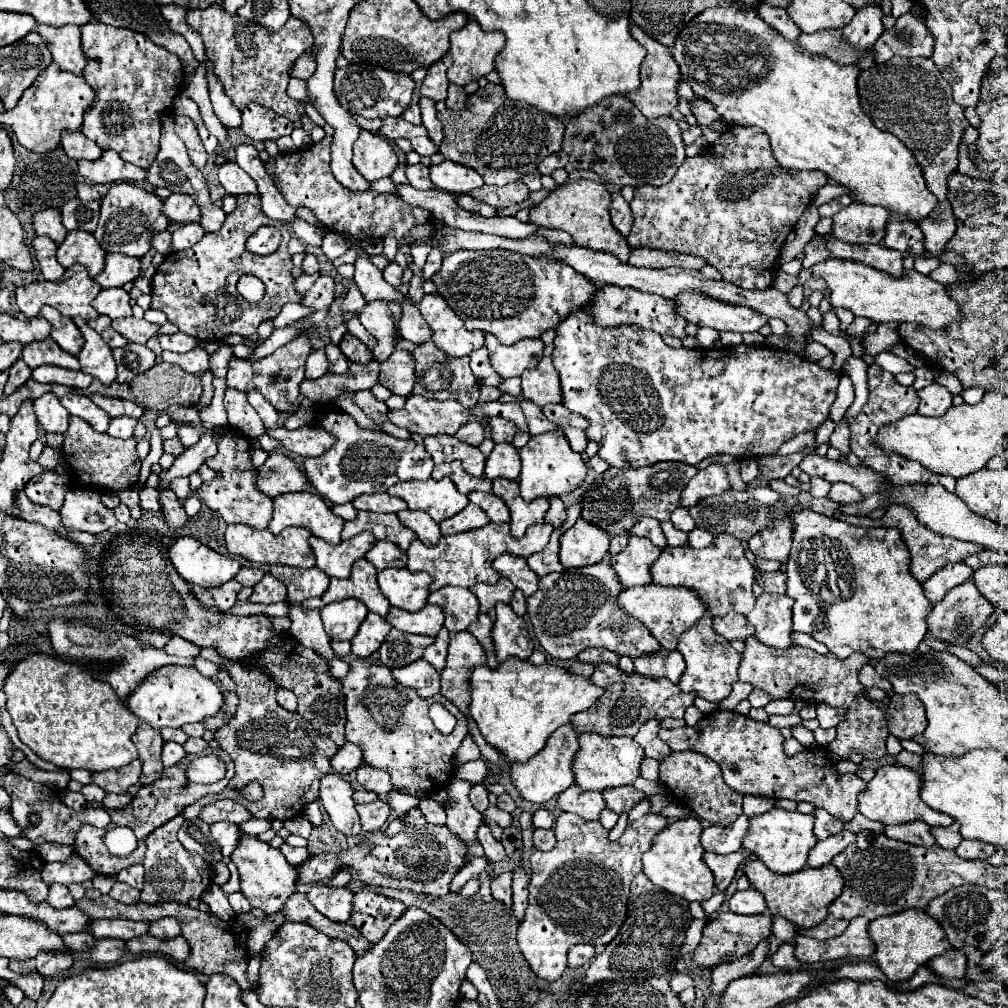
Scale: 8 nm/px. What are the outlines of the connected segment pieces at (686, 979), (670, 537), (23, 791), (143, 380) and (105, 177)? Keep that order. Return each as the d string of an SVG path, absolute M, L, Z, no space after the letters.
M675 972L673 978L671 978L671 988L673 988L675 992L683 992L687 986L693 986L693 978L691 978L689 974L679 974L679 972Z
M663 521L660 526L664 532L669 546L684 546L688 542L688 533L674 528L671 521Z
M7 774L3 778L3 788L11 796L11 816L15 818L23 836L29 838L35 844L35 848L41 846L43 842L59 842L59 844L72 846L75 842L77 828L81 824L91 824L98 828L105 828L111 822L106 809L87 808L81 812L73 812L71 808L61 804L59 792L47 788L45 784L39 784L39 782L33 782L29 778L25 778L25 776L19 776L19 774Z
M159 362L153 368L149 368L147 372L143 372L141 376L133 378L131 382L125 384L117 384L113 382L111 386L103 386L99 380L93 380L89 388L85 390L77 390L85 396L93 396L93 394L101 394L101 396L109 396L109 398L123 398L123 400L131 400L135 404L139 404L145 410L155 410L155 408L169 408L169 406L195 406L199 396L201 396L201 378L195 374L187 374L185 370L181 370L179 366L167 364L167 362Z
M105 150L99 160L81 160L79 174L87 178L89 184L105 184L105 182L141 182L147 178L147 172L123 162L121 156L113 150Z

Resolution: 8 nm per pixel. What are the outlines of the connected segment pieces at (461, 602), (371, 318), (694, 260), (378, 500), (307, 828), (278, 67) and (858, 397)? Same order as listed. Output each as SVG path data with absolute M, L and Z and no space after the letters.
M445 586L437 592L431 592L429 604L437 604L445 610L445 628L449 632L467 630L469 624L479 616L479 602L467 588Z
M375 300L363 306L363 310L359 310L359 320L361 324L375 336L377 344L371 350L373 352L373 360L375 362L385 362L397 344L397 326L395 326L395 318L387 306L387 302L383 300Z
M637 248L631 250L629 258L631 266L643 266L643 268L689 268L689 270L701 270L707 266L705 258L689 256L681 252L663 252L663 250L651 250L651 248Z
M379 492L377 496L359 496L353 506L357 510L369 510L369 512L401 512L401 510L407 510L407 504L401 502L399 498L393 498L389 496L387 492Z
M297 816L297 818L293 818L293 820L285 820L283 826L285 826L291 834L295 834L295 836L303 836L303 838L309 838L309 834L311 834L311 830L313 830L311 822L305 820L303 816Z
M211 4L205 10L187 10L185 20L195 32L201 34L207 56L215 64L213 72L221 80L225 94L239 110L243 110L249 102L257 102L293 122L305 114L303 104L287 96L289 70L295 60L313 46L313 36L301 20L291 16L281 30L269 32L255 22L243 20L241 16L229 16L223 4Z
M851 356L843 364L843 374L847 374L855 386L855 402L847 410L847 420L851 420L853 416L857 416L857 412L861 412L861 408L865 406L867 394L869 394L867 392L867 364L861 358Z

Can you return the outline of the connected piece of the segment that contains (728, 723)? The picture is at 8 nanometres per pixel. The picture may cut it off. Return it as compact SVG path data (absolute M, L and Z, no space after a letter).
M717 710L699 720L695 726L659 730L659 736L673 752L693 750L715 760L723 770L725 784L737 794L811 802L815 808L823 808L843 822L853 820L857 794L867 784L857 774L839 774L835 768L837 760L833 760L827 748L803 748L799 754L787 758L783 754L783 736L777 728L737 712Z

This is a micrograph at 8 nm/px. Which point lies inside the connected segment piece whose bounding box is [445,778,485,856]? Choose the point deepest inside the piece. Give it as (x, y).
(463, 820)

